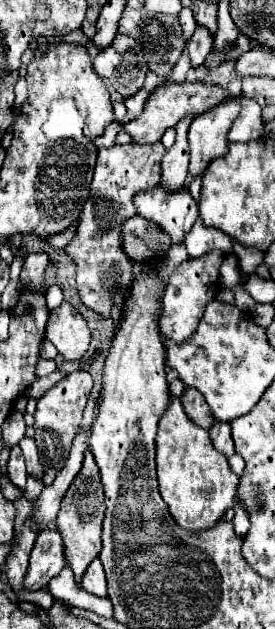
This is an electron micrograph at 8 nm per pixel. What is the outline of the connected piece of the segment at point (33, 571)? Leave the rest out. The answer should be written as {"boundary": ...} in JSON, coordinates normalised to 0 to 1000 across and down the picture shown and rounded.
{"boundary":[[[207,839],[149,843],[135,852],[135,862],[127,862],[127,871],[113,878],[91,935],[149,938],[236,900],[244,900],[244,890],[236,890],[236,871],[229,871],[222,849],[207,846]]]}

